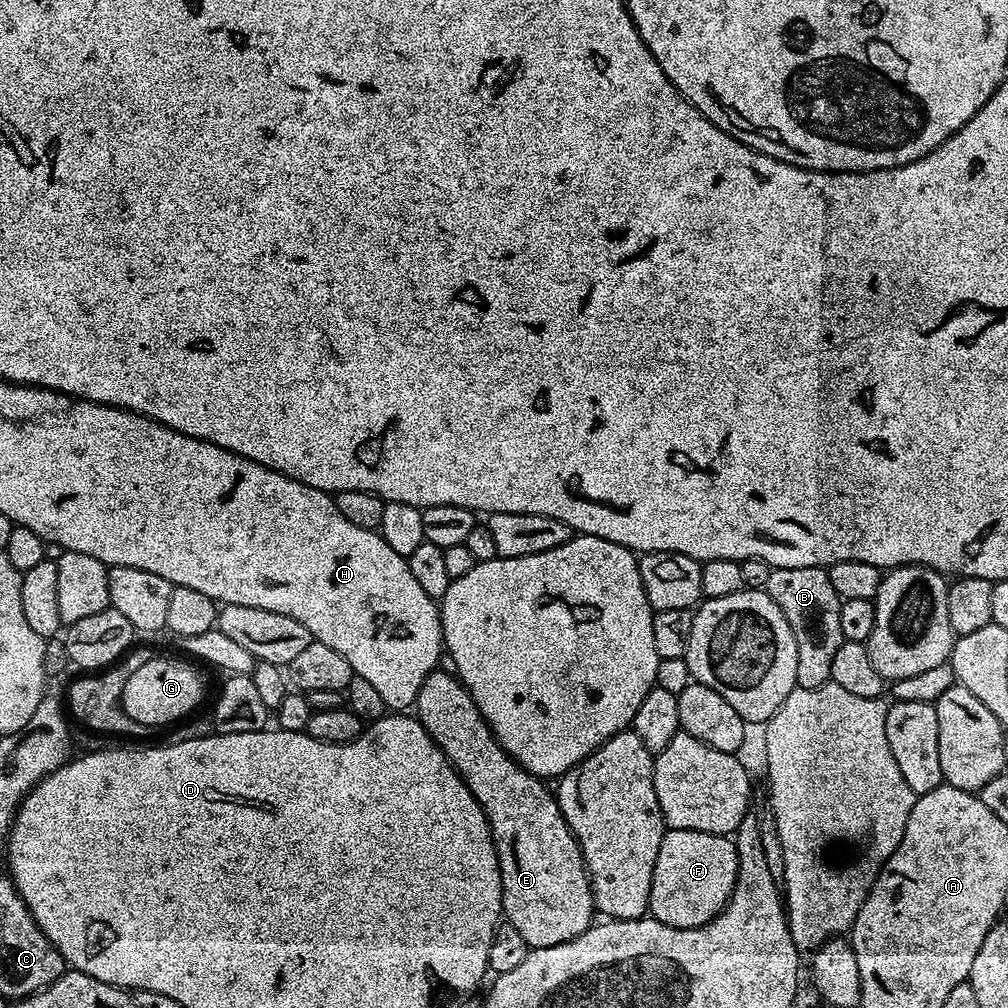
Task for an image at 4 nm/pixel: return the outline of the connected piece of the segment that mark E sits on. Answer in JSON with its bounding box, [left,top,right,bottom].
[414,670,594,949]

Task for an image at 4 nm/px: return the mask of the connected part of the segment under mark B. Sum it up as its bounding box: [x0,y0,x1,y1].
[763,568,845,688]

